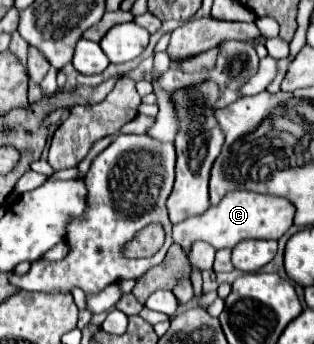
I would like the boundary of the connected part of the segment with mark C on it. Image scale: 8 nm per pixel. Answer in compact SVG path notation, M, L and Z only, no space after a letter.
M236 190L226 194L218 206L210 206L204 214L186 218L184 222L176 224L174 242L180 244L182 250L188 250L192 248L194 242L202 240L220 250L220 248L234 248L238 242L250 238L278 240L292 226L292 218L294 218L294 206L286 198Z

